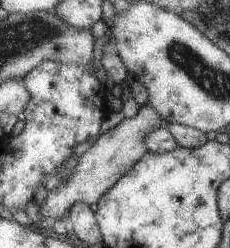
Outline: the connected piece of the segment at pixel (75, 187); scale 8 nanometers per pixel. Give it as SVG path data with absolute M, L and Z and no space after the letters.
M150 104L139 107L134 117L124 118L114 128L100 133L96 142L85 152L80 152L80 159L75 172L69 177L64 188L49 191L48 197L40 206L43 216L49 219L64 218L76 202L96 205L97 201L148 151L145 138L156 128L164 126L163 119Z

